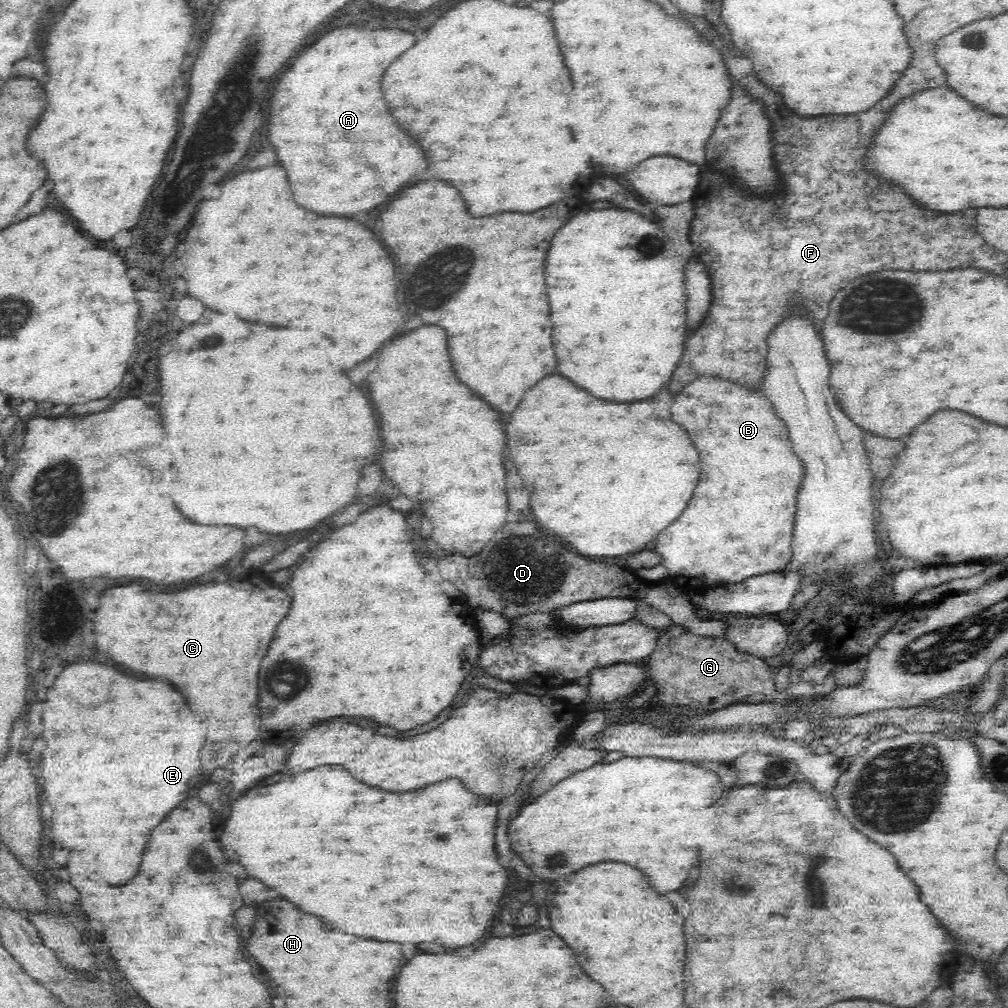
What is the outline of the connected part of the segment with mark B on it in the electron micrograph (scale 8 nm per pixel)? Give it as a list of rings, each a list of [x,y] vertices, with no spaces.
[[[702,376],[674,396],[670,412],[674,422],[686,428],[694,440],[702,474],[682,516],[656,538],[656,552],[666,558],[663,565],[668,569],[668,581],[684,590],[696,590],[782,570],[791,559],[794,496],[802,480],[802,462],[792,454],[786,426],[774,416],[770,402],[748,386]]]

